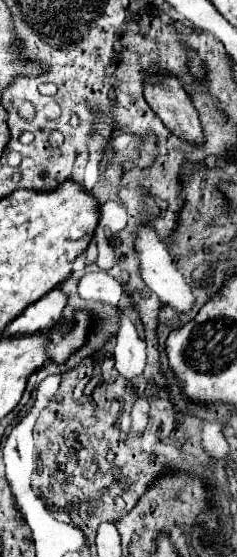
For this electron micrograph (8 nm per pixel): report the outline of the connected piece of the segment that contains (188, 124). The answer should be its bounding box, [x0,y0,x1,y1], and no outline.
[143,74,205,146]

